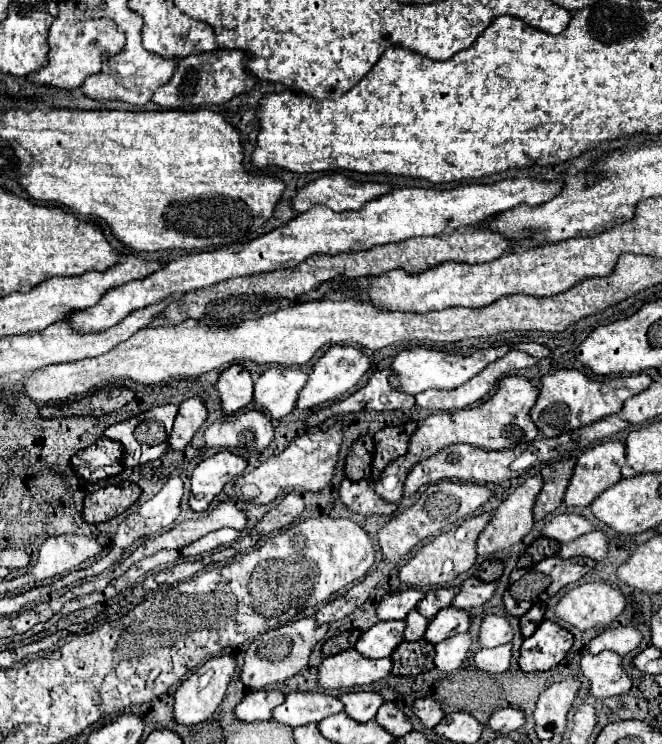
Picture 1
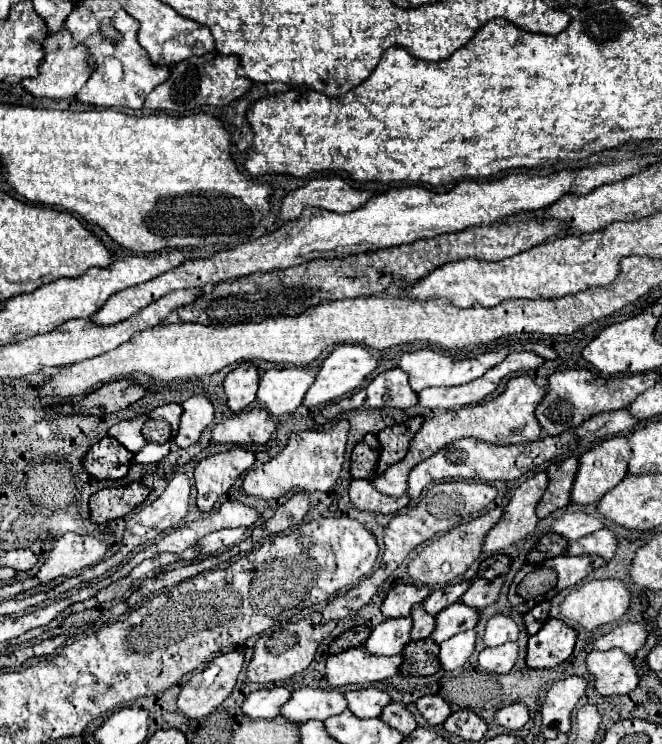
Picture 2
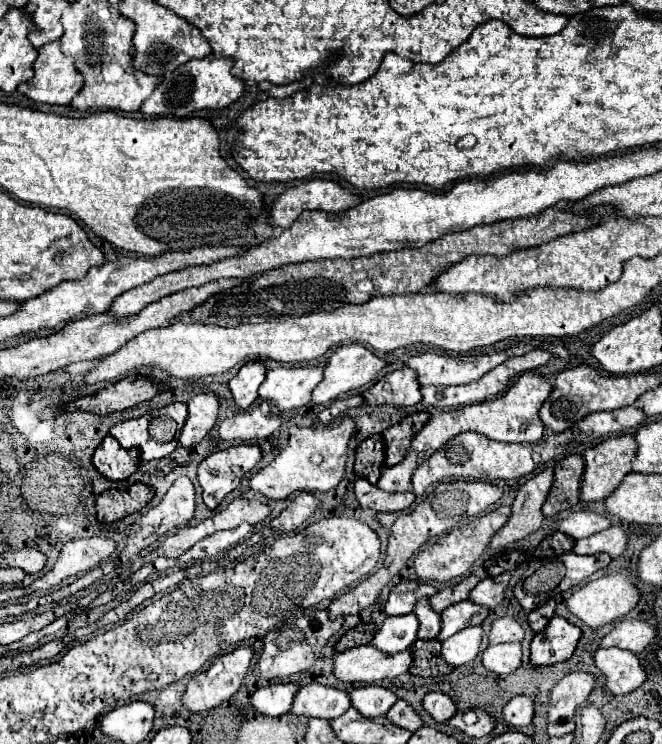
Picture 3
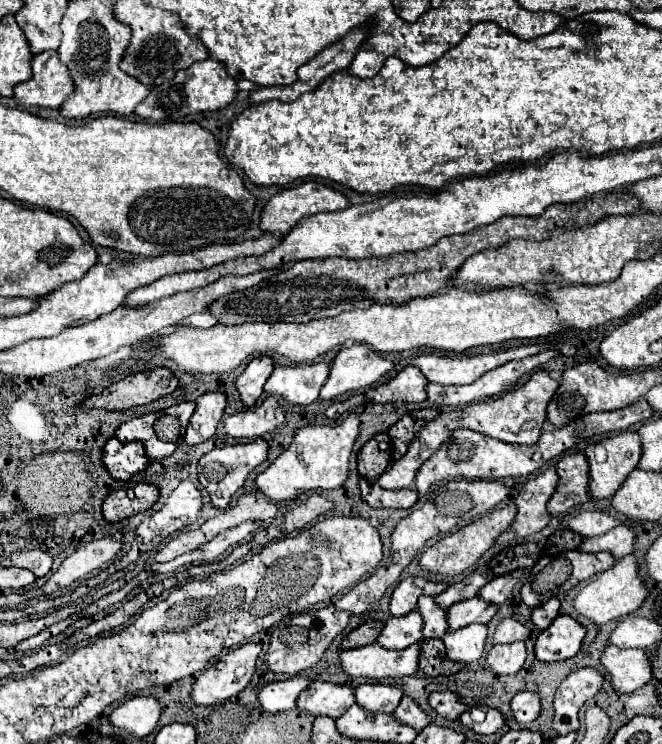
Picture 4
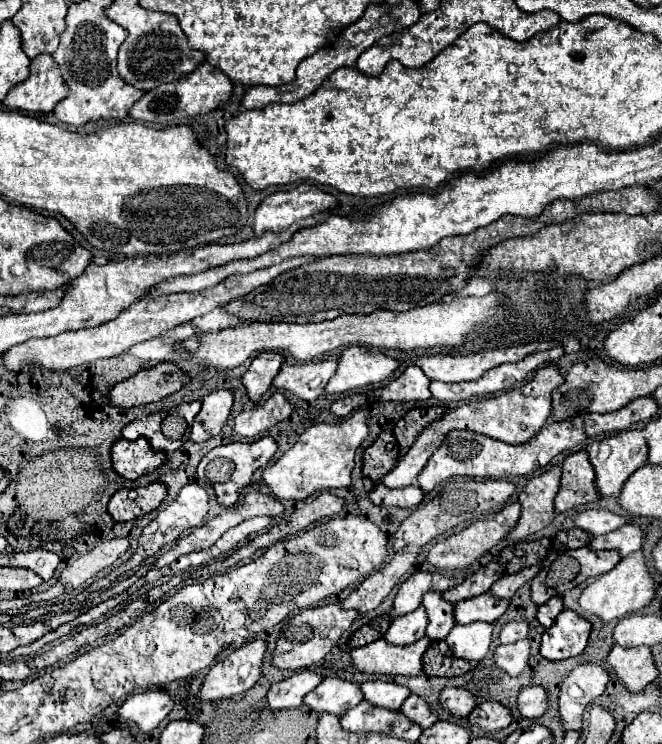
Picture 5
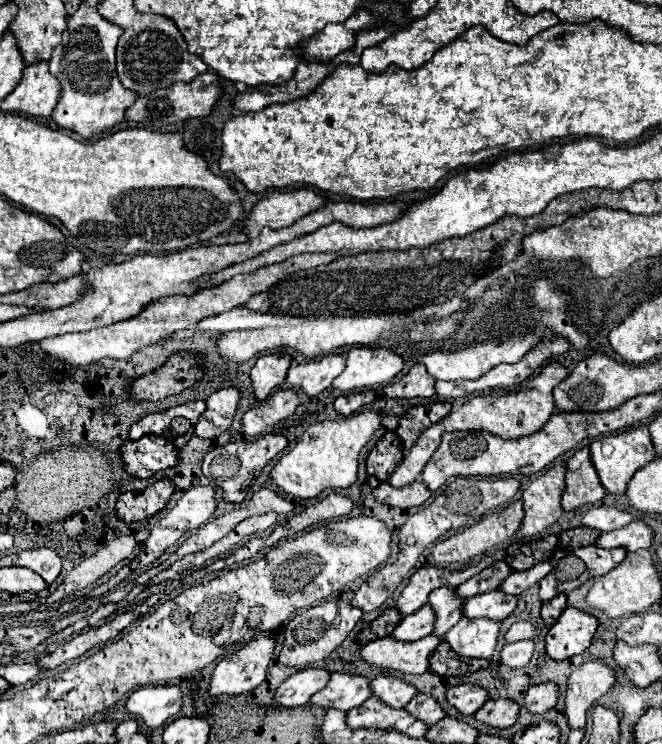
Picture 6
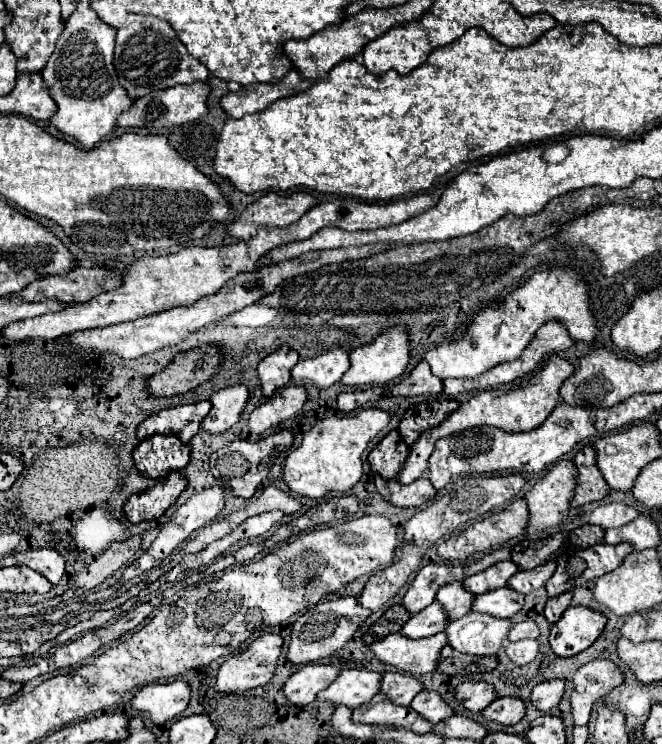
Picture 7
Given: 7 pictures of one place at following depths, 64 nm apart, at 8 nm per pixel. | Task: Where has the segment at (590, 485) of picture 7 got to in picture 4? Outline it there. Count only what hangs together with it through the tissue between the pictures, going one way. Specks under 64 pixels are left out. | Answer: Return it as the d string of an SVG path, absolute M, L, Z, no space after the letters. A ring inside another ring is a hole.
M566 454L558 462L558 488L554 496L548 502L548 512L552 516L558 516L578 504L584 504L590 500L588 496L588 460L584 454Z

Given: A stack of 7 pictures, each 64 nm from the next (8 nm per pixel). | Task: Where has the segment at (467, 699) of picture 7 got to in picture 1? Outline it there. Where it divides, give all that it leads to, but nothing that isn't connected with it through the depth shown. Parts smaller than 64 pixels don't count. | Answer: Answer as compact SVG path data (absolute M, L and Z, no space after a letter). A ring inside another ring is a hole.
M420 698L420 700L416 700L412 710L422 720L422 724L426 728L434 728L444 718L442 706L436 700L432 700L432 698Z

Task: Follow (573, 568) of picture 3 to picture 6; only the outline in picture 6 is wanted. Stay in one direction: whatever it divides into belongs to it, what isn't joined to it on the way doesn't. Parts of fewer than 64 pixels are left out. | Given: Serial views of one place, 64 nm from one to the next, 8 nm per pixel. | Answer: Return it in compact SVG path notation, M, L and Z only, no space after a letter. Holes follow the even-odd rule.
M584 546L584 548L576 548L574 554L586 562L586 572L574 580L574 584L584 584L588 578L596 578L600 574L610 572L612 568L616 568L624 558L626 558L626 550L624 548L614 548L614 550L604 550L600 546Z

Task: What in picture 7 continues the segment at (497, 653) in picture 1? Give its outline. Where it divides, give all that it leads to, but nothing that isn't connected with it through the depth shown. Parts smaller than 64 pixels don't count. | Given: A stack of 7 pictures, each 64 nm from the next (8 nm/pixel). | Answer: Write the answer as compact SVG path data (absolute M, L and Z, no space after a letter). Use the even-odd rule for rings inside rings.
M518 640L506 644L506 654L514 664L530 664L538 654L538 640Z

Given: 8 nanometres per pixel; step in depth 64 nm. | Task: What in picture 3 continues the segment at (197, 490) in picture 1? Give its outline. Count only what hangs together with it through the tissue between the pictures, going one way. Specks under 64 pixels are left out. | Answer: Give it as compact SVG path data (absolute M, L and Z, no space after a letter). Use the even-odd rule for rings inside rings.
M258 444L230 446L226 450L206 456L198 466L198 482L202 486L204 504L214 510L226 494L230 494L246 472L250 472L262 458Z

